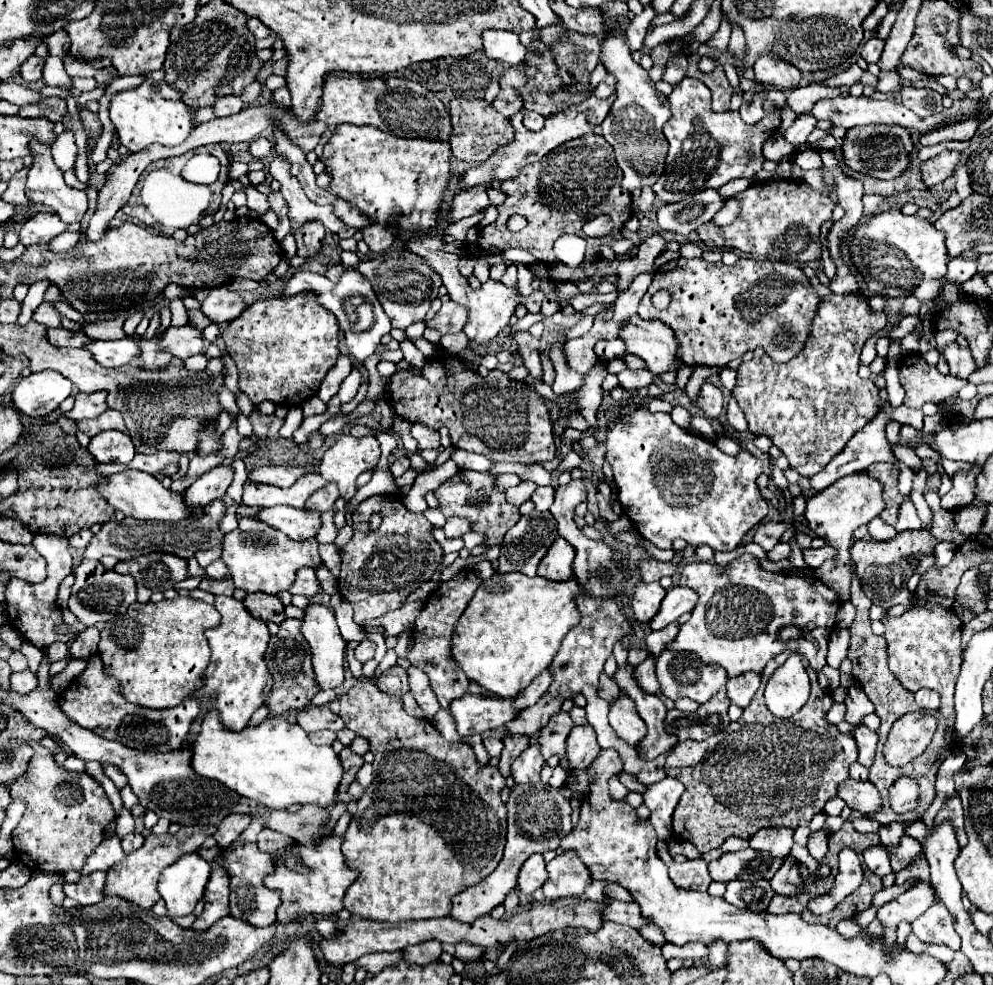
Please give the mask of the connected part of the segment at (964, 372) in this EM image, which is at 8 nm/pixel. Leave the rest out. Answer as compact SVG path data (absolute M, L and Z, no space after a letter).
M953 341L953 343L947 343L941 353L949 363L951 375L959 379L967 379L975 371L975 359L971 357L969 347L959 347L957 341Z

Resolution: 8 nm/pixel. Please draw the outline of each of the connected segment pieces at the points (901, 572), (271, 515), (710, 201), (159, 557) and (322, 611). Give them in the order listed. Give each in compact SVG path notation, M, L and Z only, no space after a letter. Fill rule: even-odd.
M919 529L919 531L903 531L903 533L897 533L895 539L891 541L873 541L869 537L865 539L857 539L853 545L851 545L851 557L857 565L857 575L859 575L859 581L861 581L861 587L865 591L865 595L879 607L883 607L885 611L889 611L891 607L895 605L905 605L909 601L907 597L907 581L913 573L913 569L909 567L907 559L909 555L925 555L925 553L933 553L933 547L935 547L935 539L931 537L931 533L927 529ZM899 599L905 599L905 601L899 601Z
M285 505L265 507L255 515L255 519L285 533L293 541L305 541L309 537L317 537L321 527L321 519L317 511L303 511Z
M707 189L701 191L681 203L663 205L657 211L657 225L663 231L689 235L699 229L703 223L711 221L711 217L723 207L723 197L719 191Z
M149 553L149 555L141 555L133 561L123 561L115 565L117 573L129 573L135 583L137 583L137 601L139 603L147 603L153 591L165 591L165 589L173 589L175 583L187 579L187 561L175 555L165 555L165 553Z
M309 603L305 617L303 617L303 625L301 625L301 633L307 639L311 653L313 653L313 669L317 675L317 683L321 689L337 689L343 683L343 663L345 663L345 645L347 641L341 637L337 621L335 621L335 613L321 605L321 603Z

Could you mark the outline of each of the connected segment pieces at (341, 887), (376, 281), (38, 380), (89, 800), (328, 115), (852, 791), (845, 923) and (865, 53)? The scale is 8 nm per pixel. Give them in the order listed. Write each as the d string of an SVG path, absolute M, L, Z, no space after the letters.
M325 837L317 843L319 847L305 847L305 845L295 845L293 853L309 867L309 873L297 873L291 871L283 863L283 855L275 855L275 871L265 877L265 887L281 891L281 907L277 909L277 923L289 923L297 921L299 917L307 915L335 915L337 911L343 909L343 897L347 887L357 879L357 871L349 869L345 865L345 857L341 853L341 837Z
M391 249L383 251L381 255L371 255L371 259L363 261L357 269L361 269L361 273L371 281L387 317L391 319L393 329L407 329L411 323L423 321L431 307L431 301L439 297L441 277L423 259L417 259L403 249Z
M41 371L23 377L13 393L13 405L27 417L53 413L71 395L71 383L59 371Z
M51 753L33 755L27 773L9 785L13 797L25 801L25 815L13 829L13 845L21 863L33 871L81 871L87 857L103 841L105 827L115 819L103 787L87 773L73 773L55 763Z
M327 75L321 107L315 117L333 127L341 123L371 125L395 137L419 137L429 141L449 141L451 137L451 115L447 107L427 87L391 75Z
M849 777L841 787L837 787L837 795L847 803L847 807L857 809L863 815L877 813L881 809L879 791L871 781L855 781Z
M854 918L844 919L838 923L836 930L845 938L850 939L860 932L860 927Z
M873 37L869 39L863 47L861 47L861 57L867 61L867 63L877 63L879 61L879 55L883 51L883 41L879 37Z

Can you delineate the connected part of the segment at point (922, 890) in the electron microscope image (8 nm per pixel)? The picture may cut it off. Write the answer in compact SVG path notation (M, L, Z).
M917 883L895 901L883 905L877 911L877 919L885 927L885 943L890 948L897 939L897 927L901 921L913 921L923 915L935 903L935 891L929 883Z

